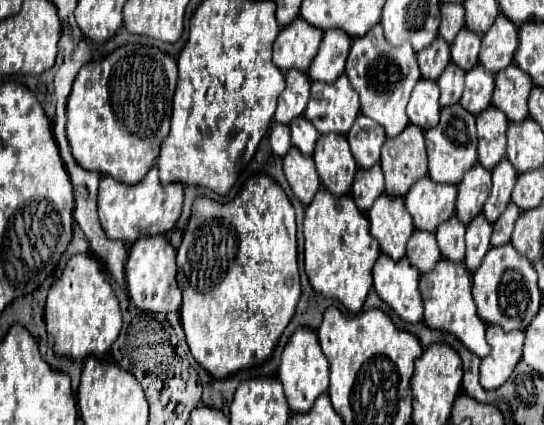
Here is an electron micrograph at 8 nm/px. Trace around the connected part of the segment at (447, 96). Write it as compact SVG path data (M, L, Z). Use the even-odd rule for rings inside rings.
M448 63L444 73L438 79L440 87L440 105L454 105L460 101L462 89L464 89L464 71L456 63Z

